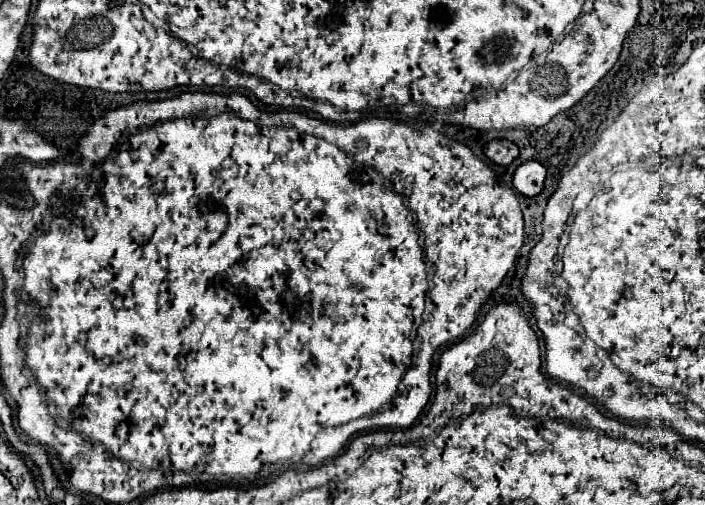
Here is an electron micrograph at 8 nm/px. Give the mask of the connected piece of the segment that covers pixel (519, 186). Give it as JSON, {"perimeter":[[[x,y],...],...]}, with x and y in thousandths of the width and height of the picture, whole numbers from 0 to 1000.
{"perimeter":[[[756,315],[739,323],[728,347],[728,370],[748,390],[762,386],[770,374],[770,358],[773,358],[773,331]]]}

